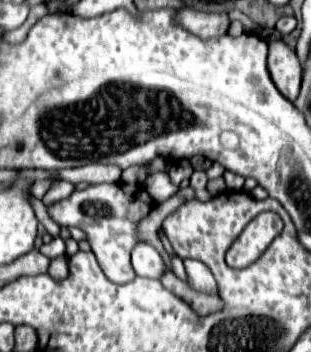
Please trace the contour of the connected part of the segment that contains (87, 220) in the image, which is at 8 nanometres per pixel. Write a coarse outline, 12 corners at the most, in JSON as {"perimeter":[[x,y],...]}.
{"perimeter":[[94,184],[48,208],[88,236],[102,272],[134,280],[144,186]]}

